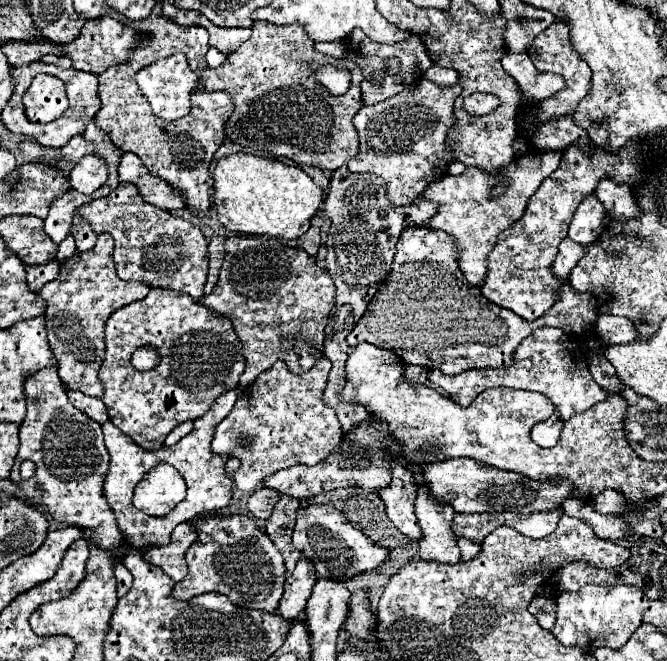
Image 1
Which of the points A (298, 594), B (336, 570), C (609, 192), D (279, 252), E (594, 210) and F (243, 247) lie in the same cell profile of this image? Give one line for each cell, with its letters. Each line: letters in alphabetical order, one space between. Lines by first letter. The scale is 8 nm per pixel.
A
B
C
D F
E

